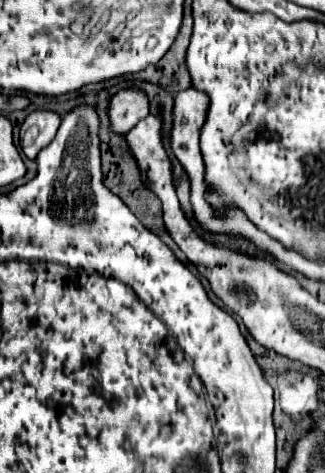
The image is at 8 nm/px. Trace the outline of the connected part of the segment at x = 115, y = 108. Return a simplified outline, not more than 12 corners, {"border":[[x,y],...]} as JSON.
{"border":[[139,88],[119,90],[109,106],[111,126],[127,134],[149,116]]}

